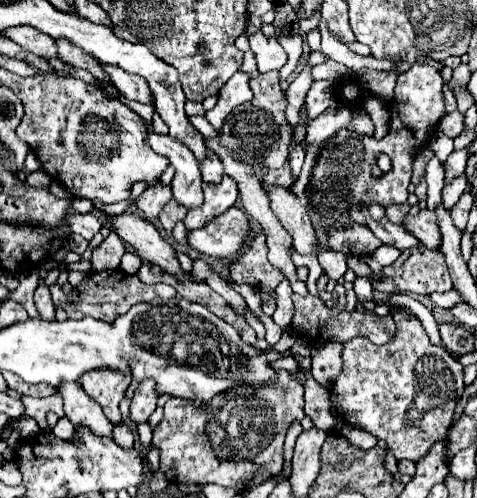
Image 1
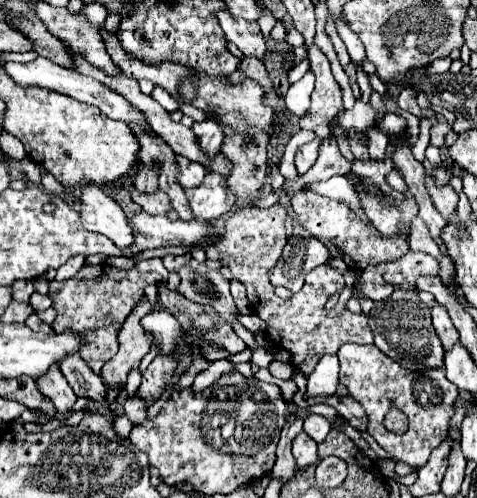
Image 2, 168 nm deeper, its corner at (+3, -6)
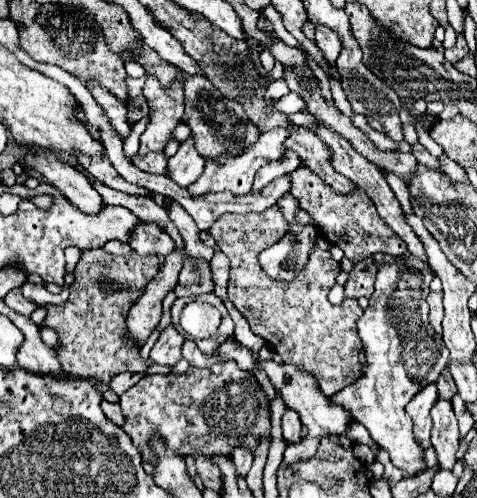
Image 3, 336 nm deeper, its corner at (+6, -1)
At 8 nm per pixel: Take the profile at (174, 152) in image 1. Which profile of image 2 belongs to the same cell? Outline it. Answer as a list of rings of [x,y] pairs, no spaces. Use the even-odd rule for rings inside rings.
[[[36,58],[34,62],[28,62],[28,64],[6,62],[4,68],[6,68],[8,76],[10,76],[18,86],[38,86],[38,88],[50,88],[50,90],[56,90],[56,92],[64,92],[64,94],[68,94],[68,96],[74,96],[74,98],[80,100],[80,102],[98,106],[100,112],[102,112],[106,118],[110,118],[110,120],[122,120],[122,122],[128,122],[128,124],[138,124],[142,130],[150,132],[152,136],[158,136],[158,134],[152,132],[152,128],[148,126],[148,120],[144,118],[144,112],[140,112],[138,108],[134,108],[132,104],[128,104],[122,94],[116,94],[114,90],[106,88],[104,84],[100,84],[98,80],[94,80],[94,78],[90,78],[90,76],[82,76],[82,74],[76,74],[74,70],[60,68],[58,64],[54,64],[54,62],[50,62],[50,60],[44,60],[44,58]]]

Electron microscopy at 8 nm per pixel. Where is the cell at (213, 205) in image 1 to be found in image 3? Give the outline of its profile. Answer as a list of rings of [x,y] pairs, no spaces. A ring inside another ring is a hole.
[[[275,127],[275,129],[269,129],[269,131],[261,131],[257,143],[253,143],[251,147],[247,147],[247,151],[243,151],[243,153],[239,153],[239,155],[225,153],[225,155],[221,155],[217,161],[207,159],[207,161],[205,161],[205,171],[203,171],[203,175],[189,187],[189,191],[191,191],[193,195],[203,195],[203,193],[209,193],[209,191],[231,191],[231,193],[235,193],[235,195],[249,193],[257,169],[263,167],[263,165],[269,163],[269,161],[281,161],[281,159],[285,157],[285,151],[287,151],[285,139],[287,139],[289,135],[291,135],[291,129],[287,129],[287,127]]]

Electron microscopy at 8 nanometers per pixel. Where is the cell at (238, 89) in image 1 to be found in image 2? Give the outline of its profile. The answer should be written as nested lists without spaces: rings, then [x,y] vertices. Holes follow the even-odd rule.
[[[214,120],[196,122],[192,126],[192,130],[196,132],[200,144],[204,144],[204,150],[208,150],[210,154],[216,154],[216,150],[220,150],[222,140],[224,140],[224,130],[220,128],[218,122],[214,122]]]

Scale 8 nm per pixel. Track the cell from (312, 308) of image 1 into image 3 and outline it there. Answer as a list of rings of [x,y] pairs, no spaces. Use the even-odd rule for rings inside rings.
[[[277,205],[265,209],[263,213],[225,213],[209,229],[219,249],[231,261],[227,293],[229,301],[249,321],[251,331],[265,339],[273,351],[283,357],[283,363],[309,369],[317,377],[321,391],[331,397],[363,375],[363,365],[359,359],[361,339],[357,337],[355,325],[363,309],[353,299],[345,299],[340,305],[329,303],[327,293],[336,284],[341,267],[329,255],[329,251],[319,247],[313,247],[305,269],[301,269],[299,275],[289,283],[273,281],[261,269],[259,253],[276,243],[287,231],[289,223]]]

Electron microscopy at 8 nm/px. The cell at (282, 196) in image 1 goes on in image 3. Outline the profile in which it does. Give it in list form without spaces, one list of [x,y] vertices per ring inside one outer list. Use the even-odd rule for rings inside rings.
[[[187,77],[183,83],[185,91],[185,113],[181,123],[191,129],[195,149],[205,159],[215,159],[225,151],[239,153],[241,149],[253,145],[259,137],[259,129],[249,121],[241,103],[227,99],[207,77]]]

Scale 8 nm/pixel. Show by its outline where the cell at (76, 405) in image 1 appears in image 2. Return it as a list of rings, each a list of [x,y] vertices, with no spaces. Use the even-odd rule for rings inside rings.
[[[56,366],[56,370],[48,370],[48,374],[44,378],[38,378],[36,386],[38,386],[38,390],[42,394],[46,394],[48,398],[52,398],[58,414],[66,416],[66,414],[72,412],[74,402],[78,400],[78,396],[70,388],[68,380],[64,378],[64,374],[60,372],[58,366]]]

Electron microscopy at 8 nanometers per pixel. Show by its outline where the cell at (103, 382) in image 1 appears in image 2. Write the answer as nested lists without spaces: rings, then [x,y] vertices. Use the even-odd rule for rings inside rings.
[[[148,300],[140,302],[140,306],[136,306],[136,310],[132,310],[132,314],[128,316],[128,322],[124,322],[122,330],[120,330],[120,350],[118,354],[108,360],[100,372],[102,382],[106,384],[108,390],[112,388],[124,388],[128,374],[138,368],[140,360],[150,352],[150,344],[152,338],[148,338],[140,326],[140,318],[148,312],[152,312],[154,308],[150,306]]]

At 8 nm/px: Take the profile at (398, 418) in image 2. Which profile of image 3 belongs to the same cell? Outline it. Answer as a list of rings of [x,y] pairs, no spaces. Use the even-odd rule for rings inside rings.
[[[403,253],[379,267],[369,307],[357,321],[357,333],[365,353],[363,377],[333,395],[333,401],[345,405],[345,409],[367,427],[373,441],[389,451],[391,463],[403,471],[403,477],[413,477],[427,469],[423,449],[413,437],[405,405],[425,385],[435,383],[449,363],[449,349],[443,339],[429,329],[427,321],[429,307],[425,297],[429,295],[433,277],[433,269],[411,253]]]

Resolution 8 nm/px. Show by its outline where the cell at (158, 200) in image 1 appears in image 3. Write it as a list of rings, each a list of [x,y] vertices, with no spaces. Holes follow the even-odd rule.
[[[147,75],[143,95],[149,103],[149,125],[141,135],[139,153],[163,151],[169,133],[177,127],[183,115],[183,89],[179,81],[163,87],[155,75]]]

